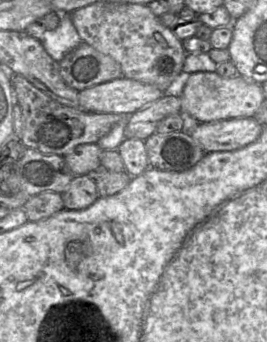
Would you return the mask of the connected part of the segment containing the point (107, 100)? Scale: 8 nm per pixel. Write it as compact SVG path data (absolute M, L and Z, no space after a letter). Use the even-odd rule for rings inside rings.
M122 77L78 92L78 100L86 112L131 115L164 94L153 85Z

